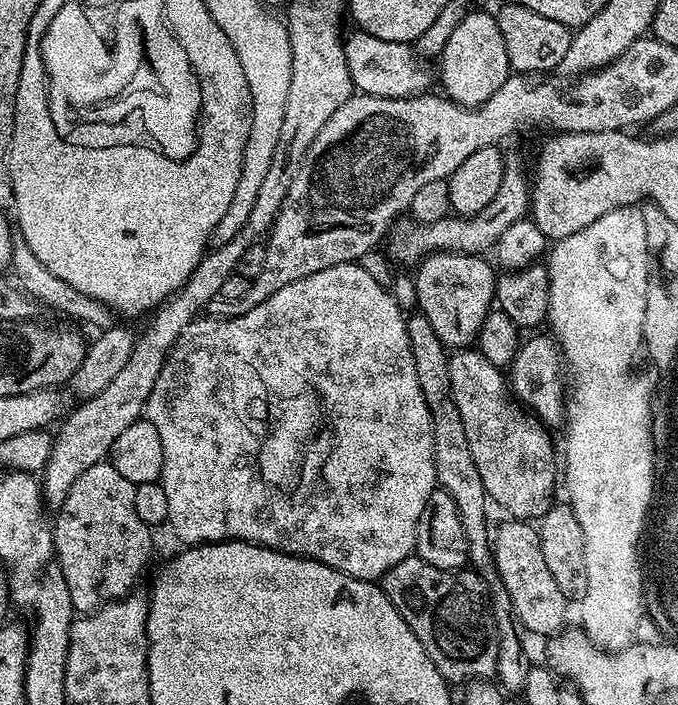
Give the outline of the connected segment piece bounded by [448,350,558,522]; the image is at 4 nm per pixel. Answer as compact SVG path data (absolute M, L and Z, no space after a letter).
M460 350L449 359L450 390L458 413L465 426L470 455L478 468L487 499L505 508L509 517L525 522L539 521L554 503L552 491L558 488L558 448L552 445L552 436L547 427L535 415L529 414L514 399L505 373L495 368L478 350Z

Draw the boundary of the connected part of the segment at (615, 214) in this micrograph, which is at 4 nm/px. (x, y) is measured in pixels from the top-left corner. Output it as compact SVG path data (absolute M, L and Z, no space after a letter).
M630 207L602 214L602 218L590 222L590 226L555 241L546 256L546 324L552 327L551 335L566 365L567 379L568 376L572 379L562 417L562 484L568 487L566 500L582 526L586 542L586 594L580 616L584 619L584 631L592 637L596 647L605 650L616 650L629 643L646 612L642 556L640 560L640 535L643 532L645 535L646 526L641 516L651 494L652 460L657 454L653 434L648 428L648 404L645 403L651 386L647 380L634 378L632 370L637 367L645 347L640 323L650 316L646 306L649 249L643 211Z

